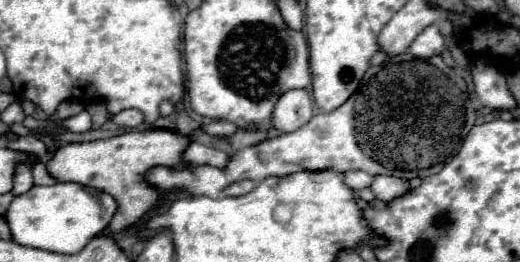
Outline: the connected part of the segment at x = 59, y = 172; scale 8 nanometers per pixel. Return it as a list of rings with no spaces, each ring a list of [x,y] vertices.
[[[134,130],[94,142],[62,144],[48,160],[46,168],[58,182],[76,182],[110,194],[118,202],[118,212],[112,216],[110,228],[114,232],[122,232],[160,202],[160,192],[152,190],[152,186],[144,186],[144,178],[140,178],[140,174],[152,166],[186,166],[182,162],[182,152],[188,142],[190,140],[186,136],[172,130]]]

